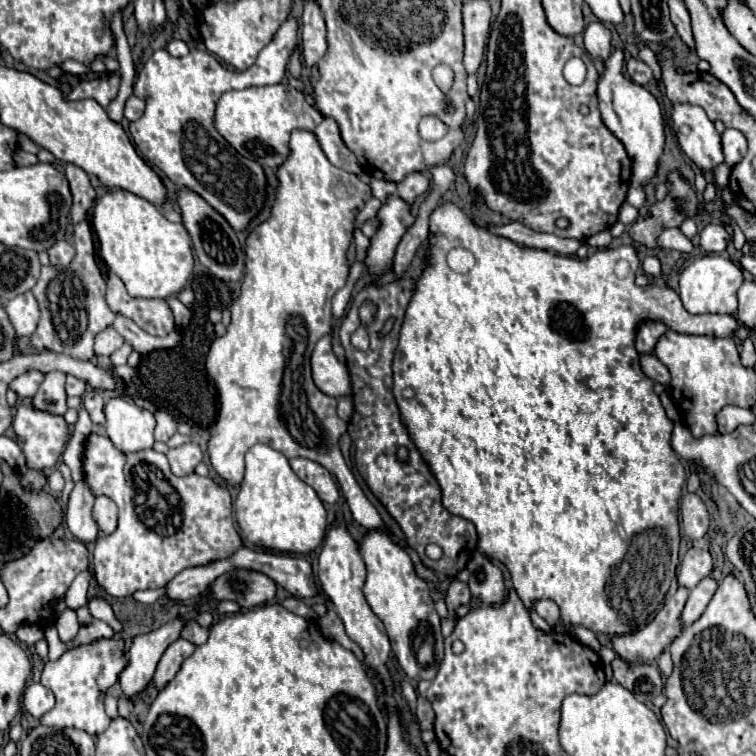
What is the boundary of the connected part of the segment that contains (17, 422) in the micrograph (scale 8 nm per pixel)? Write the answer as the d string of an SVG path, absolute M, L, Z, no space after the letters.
M21 404L17 406L13 428L23 440L23 454L29 468L45 470L59 462L69 434L63 416L53 416L33 410L31 404Z

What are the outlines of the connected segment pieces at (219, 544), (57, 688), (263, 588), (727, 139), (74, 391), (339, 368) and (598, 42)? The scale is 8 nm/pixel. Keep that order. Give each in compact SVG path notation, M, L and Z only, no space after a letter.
M89 434L83 450L83 472L87 486L93 494L109 496L119 508L118 525L111 536L101 536L95 542L93 552L93 574L101 588L117 598L131 596L137 590L155 590L165 586L175 574L189 566L201 566L217 558L231 556L241 548L241 538L233 528L231 520L231 496L225 486L209 476L189 474L175 476L169 468L167 456L155 450L139 452L119 452L107 436Z
M101 638L89 644L79 644L67 650L57 662L47 662L41 672L41 684L53 690L57 704L43 718L43 726L53 728L77 728L89 736L103 734L111 718L105 714L105 694L119 680L119 674L127 668L123 638Z
M233 570L233 572L219 576L213 582L211 594L217 600L237 600L241 608L251 610L259 604L273 600L275 582L261 572Z
M727 128L721 134L721 144L723 144L723 154L725 154L725 162L729 166L735 166L747 152L747 140L745 136L735 130L735 128Z
M67 376L67 396L83 396L87 390L87 384L75 376Z
M323 336L311 354L311 372L315 386L333 398L351 394L351 380L345 364L341 364L331 350L331 336Z
M591 22L585 32L585 48L595 60L607 60L611 54L611 32L601 22Z

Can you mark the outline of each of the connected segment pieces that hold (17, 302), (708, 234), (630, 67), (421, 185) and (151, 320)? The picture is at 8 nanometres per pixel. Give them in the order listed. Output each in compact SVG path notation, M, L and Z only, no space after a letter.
M25 292L21 296L15 296L7 306L5 306L9 320L17 332L19 338L31 336L37 328L39 322L39 306L33 298L31 292Z
M709 224L699 232L701 238L701 248L709 254L721 254L727 248L729 242L729 232L721 224Z
M631 58L631 60L627 62L627 74L631 76L633 82L637 82L637 84L641 84L641 86L647 86L647 84L653 80L651 68L649 68L645 62L635 60L635 58Z
M413 172L413 174L407 174L401 182L397 182L397 192L403 200L407 202L415 202L417 196L425 196L429 194L431 190L431 182L427 176L419 174L419 172Z
M111 274L107 280L107 304L113 312L131 318L139 328L153 336L167 336L175 330L173 312L165 300L133 298L127 294L125 284L119 276Z

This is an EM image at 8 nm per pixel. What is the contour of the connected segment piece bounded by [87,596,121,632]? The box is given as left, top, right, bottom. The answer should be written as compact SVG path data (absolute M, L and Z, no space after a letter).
M93 596L93 598L89 600L87 608L89 608L89 612L91 612L93 618L103 618L103 620L105 620L105 622L115 630L115 632L121 630L121 624L115 620L113 610L111 610L109 602L107 602L103 596Z

